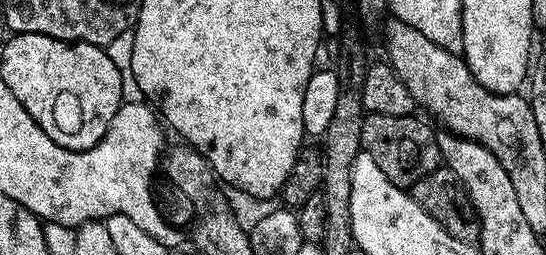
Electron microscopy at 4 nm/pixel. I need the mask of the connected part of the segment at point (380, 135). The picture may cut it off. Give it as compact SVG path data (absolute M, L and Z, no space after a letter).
M368 113L364 116L360 146L363 151L370 153L370 157L374 157L378 169L386 173L395 187L411 188L413 183L429 175L442 163L437 132L431 131L422 120L416 118L415 114L386 117Z

